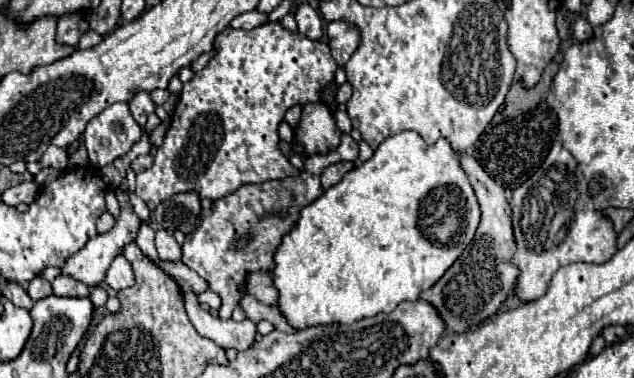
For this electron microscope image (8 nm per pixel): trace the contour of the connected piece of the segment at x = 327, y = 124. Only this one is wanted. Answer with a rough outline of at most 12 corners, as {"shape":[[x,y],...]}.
{"shape":[[324,103],[302,109],[296,137],[308,155],[334,151],[342,131]]}

